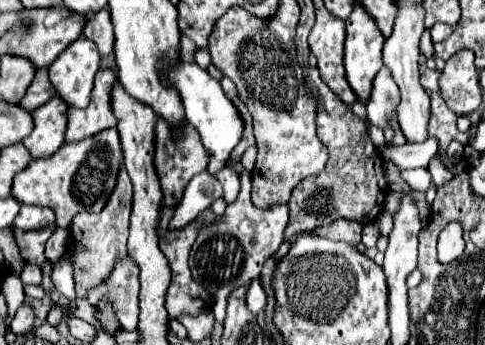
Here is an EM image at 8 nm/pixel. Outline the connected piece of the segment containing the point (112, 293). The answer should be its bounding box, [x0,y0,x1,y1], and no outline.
[87,255,139,329]

